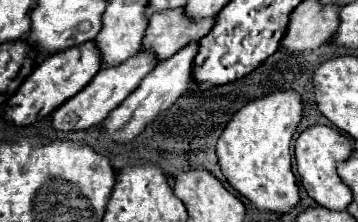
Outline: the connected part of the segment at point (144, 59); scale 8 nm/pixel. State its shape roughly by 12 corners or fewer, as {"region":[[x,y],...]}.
{"region":[[150,52],[102,68],[52,114],[58,134],[100,124],[156,66]]}

